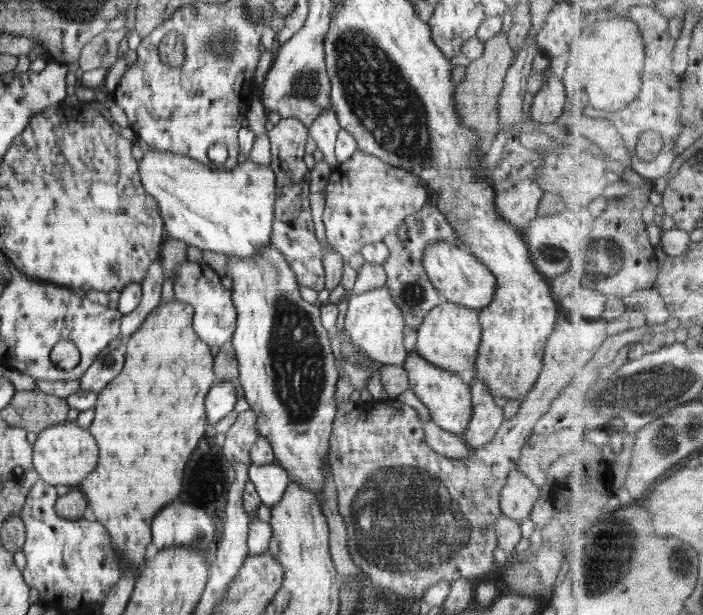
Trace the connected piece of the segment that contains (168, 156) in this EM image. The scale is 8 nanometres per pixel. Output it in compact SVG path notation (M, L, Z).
M150 149L138 161L138 172L146 193L158 202L166 236L183 240L188 245L199 247L200 250L210 250L216 254L236 258L250 258L260 248L272 245L272 224L277 193L275 174L269 165L247 159L233 169L224 169L220 166L202 164L188 155Z

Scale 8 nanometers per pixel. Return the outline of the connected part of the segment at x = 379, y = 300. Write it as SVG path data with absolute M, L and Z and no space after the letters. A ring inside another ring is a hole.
M386 286L374 288L362 295L350 294L348 310L344 318L344 327L350 342L370 360L382 364L398 365L402 367L406 360L406 351L402 343L404 338L404 316L402 310L394 304L390 290Z

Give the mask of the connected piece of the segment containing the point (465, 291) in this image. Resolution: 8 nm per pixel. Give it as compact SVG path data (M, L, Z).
M442 240L428 244L424 248L422 265L426 269L430 282L439 291L438 294L443 300L480 311L486 308L494 298L495 276L462 244L452 244Z

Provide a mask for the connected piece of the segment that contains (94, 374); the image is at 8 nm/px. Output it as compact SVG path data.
M124 348L102 350L100 355L96 357L95 362L80 377L81 388L96 393L106 390L110 381L120 374L124 362Z

